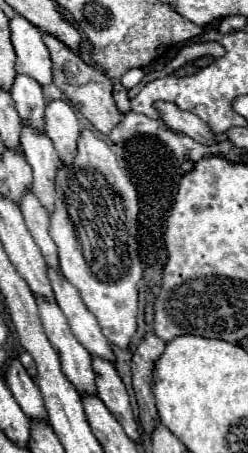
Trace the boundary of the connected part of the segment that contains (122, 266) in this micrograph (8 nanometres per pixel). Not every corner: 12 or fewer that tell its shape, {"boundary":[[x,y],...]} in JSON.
{"boundary":[[83,130],[51,238],[105,338],[137,332],[139,198]]}

